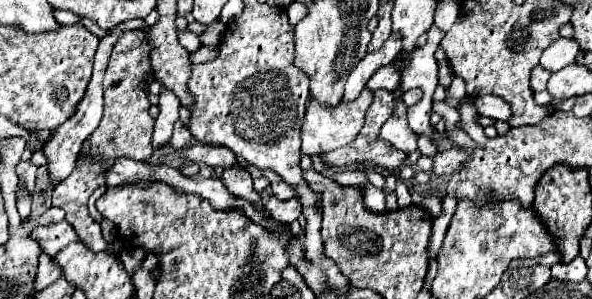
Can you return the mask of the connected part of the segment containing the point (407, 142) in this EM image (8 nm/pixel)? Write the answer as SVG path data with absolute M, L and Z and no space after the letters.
M396 88L394 90L394 96L396 96L396 110L394 110L394 116L390 116L386 120L386 124L382 126L382 132L380 136L386 140L386 142L392 142L398 150L404 150L404 152L412 152L417 150L418 137L408 126L408 120L406 120L406 104L402 102L402 90Z

